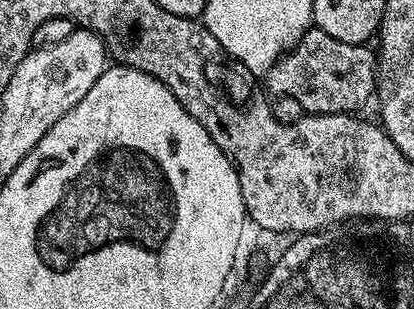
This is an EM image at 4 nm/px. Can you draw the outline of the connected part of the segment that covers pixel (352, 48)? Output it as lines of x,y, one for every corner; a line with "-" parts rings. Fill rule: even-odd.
316,26
303,32
294,47
277,60
264,77
265,91
271,97
287,96
300,102
306,114
357,113
376,92
378,57
366,44
340,42

